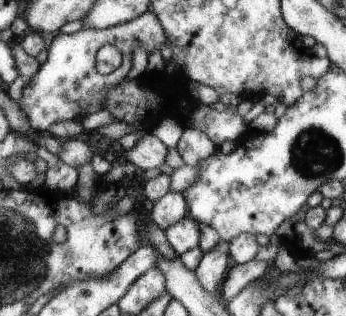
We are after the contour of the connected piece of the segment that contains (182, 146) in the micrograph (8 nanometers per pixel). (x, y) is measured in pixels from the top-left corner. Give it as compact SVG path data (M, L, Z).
M194 127L184 128L184 131L175 146L184 161L184 164L196 166L210 155L218 152L213 140L201 130Z

